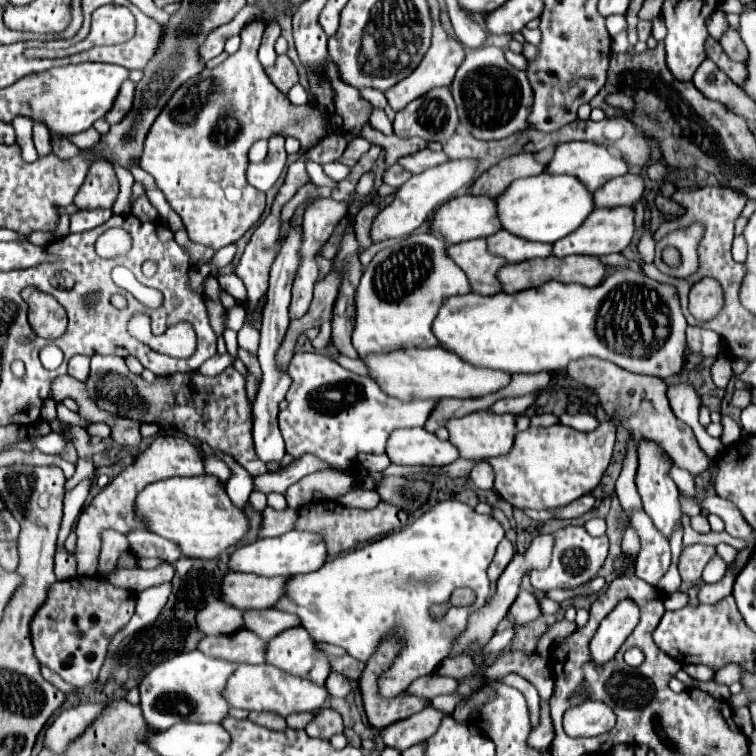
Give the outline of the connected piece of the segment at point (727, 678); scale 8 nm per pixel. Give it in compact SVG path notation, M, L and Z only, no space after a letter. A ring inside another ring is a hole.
M727 664L727 666L723 666L721 670L715 672L715 682L729 686L729 684L733 684L733 682L737 682L741 678L741 672L745 672L741 666Z

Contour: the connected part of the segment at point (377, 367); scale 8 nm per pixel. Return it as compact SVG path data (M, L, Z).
M439 346L423 348L423 350L397 350L371 354L361 358L369 370L369 378L387 392L387 396L395 396L397 400L417 400L417 398L479 398L491 392L497 392L509 384L509 374L491 368L471 366L459 360L457 354L447 352Z

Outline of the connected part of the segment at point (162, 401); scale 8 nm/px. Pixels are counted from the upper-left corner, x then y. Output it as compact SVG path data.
M97 354L91 356L91 372L85 386L95 404L109 414L127 416L139 422L155 422L165 430L177 430L187 438L209 444L213 450L235 456L235 462L247 468L251 476L267 472L267 466L255 456L251 444L251 400L247 400L245 378L233 366L225 368L215 380L195 370L145 382L139 374L127 370L121 356Z

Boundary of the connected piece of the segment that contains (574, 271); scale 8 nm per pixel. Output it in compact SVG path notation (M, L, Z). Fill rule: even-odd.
M567 256L567 258L533 258L533 260L525 260L519 264L505 264L503 268L499 268L499 280L503 280L503 292L519 292L519 290L527 290L527 288L535 288L541 286L549 280L557 280L557 282L577 282L583 286L597 286L605 276L605 266L599 262L599 258L595 256Z

